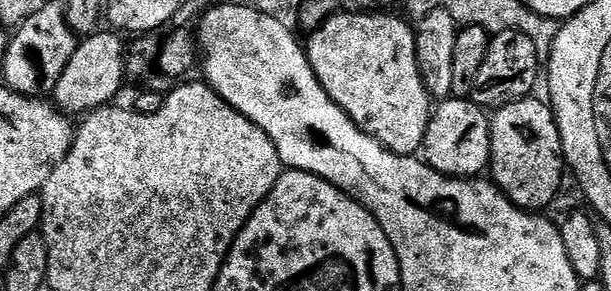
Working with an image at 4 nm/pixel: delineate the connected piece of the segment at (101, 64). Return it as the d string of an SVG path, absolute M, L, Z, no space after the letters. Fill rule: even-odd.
M97 32L87 35L77 45L70 64L62 72L54 91L54 102L59 109L69 116L87 115L109 105L126 79L126 46L120 43L121 35L116 32Z

